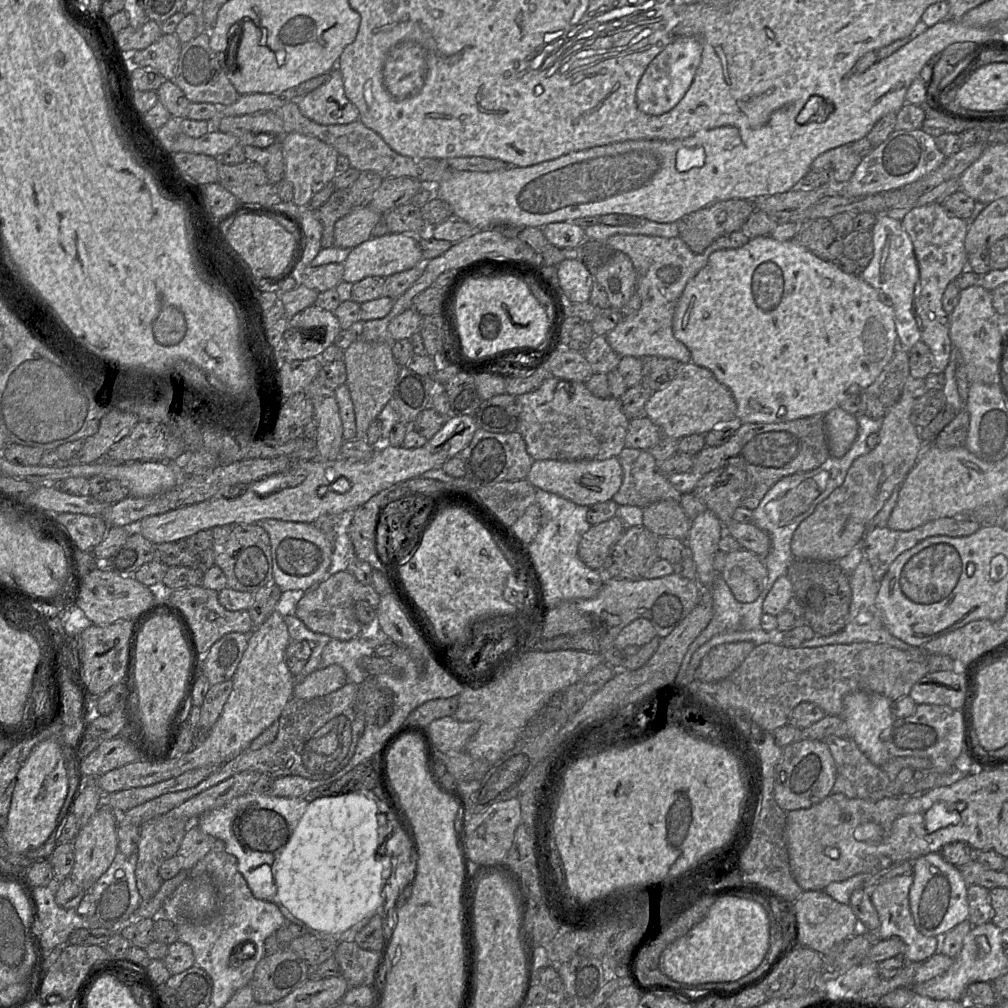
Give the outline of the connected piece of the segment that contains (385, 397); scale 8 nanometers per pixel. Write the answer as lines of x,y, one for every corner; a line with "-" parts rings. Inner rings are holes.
355,339
343,352
346,368
346,384
349,388
355,411
357,439
366,440
370,423
378,417
383,407
390,401
399,373
399,364
392,354
392,344
369,343

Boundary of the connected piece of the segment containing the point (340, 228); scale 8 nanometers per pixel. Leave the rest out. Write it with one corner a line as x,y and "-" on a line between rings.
369,205
353,207
334,227
334,246
352,249
372,236
376,224
383,217

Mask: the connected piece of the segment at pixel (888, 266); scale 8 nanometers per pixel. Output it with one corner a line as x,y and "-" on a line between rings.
886,214
878,215
871,234
874,255
869,265
861,271
861,278
876,289
894,309
898,347
909,351
918,341
921,341
921,332
914,314
914,295
919,281
919,268
913,243
902,222

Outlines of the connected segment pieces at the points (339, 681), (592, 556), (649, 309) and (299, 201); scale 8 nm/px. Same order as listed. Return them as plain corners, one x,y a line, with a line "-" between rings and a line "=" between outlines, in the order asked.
337,664
319,668
304,678
297,678
293,697
313,699
332,693
347,683
344,669
=
616,515
597,525
592,525
582,536
578,555
589,568
602,570
612,546
626,529
624,522
=
741,231
716,239
703,253
694,253
679,237
665,238
642,234
615,234
606,240
614,251
627,254
636,270
636,293
641,298
641,308
636,315
622,318
605,338
610,347
621,357
644,358
656,356
673,358
686,364
691,362
689,349
673,334
675,308
688,281
706,266
709,256
722,249
744,246
750,237
=
291,132
287,133
282,141
284,157
284,178
294,187
294,204
300,208
308,208
314,194
328,183
332,182
337,174
338,152
335,148
322,140
309,135

